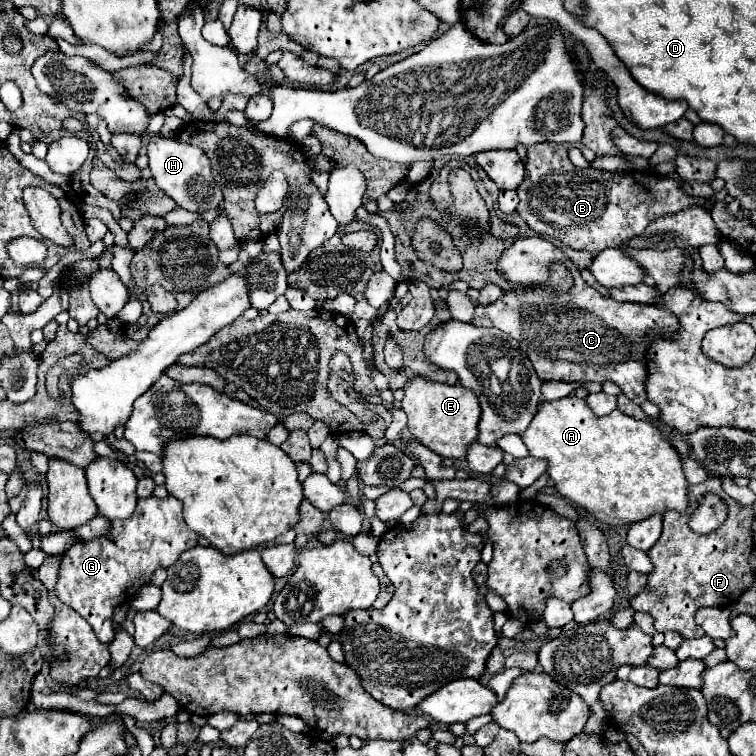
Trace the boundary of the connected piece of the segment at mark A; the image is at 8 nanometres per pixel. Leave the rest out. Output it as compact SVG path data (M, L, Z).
M566 396L562 400L542 402L520 438L526 444L530 456L548 460L548 476L554 480L556 492L582 508L586 514L594 516L598 522L608 526L634 524L656 512L684 512L688 508L688 484L684 482L680 456L650 422L634 420L620 410L614 410L608 416L596 416L582 398Z

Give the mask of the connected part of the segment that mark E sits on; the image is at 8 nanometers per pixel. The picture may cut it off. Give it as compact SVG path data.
M416 376L404 384L402 410L408 414L408 430L426 448L434 450L442 458L464 458L466 448L476 440L476 426L480 420L480 406L476 394L460 384L440 384L428 378Z

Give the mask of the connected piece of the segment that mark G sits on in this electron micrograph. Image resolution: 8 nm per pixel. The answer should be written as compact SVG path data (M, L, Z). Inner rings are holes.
M172 496L140 498L134 514L128 520L112 522L112 536L114 540L78 540L74 546L70 546L62 556L56 582L58 598L74 608L94 628L100 642L114 640L114 608L122 602L130 602L136 590L150 582L154 570L172 566L182 552L198 544L198 536L182 518L182 502Z

